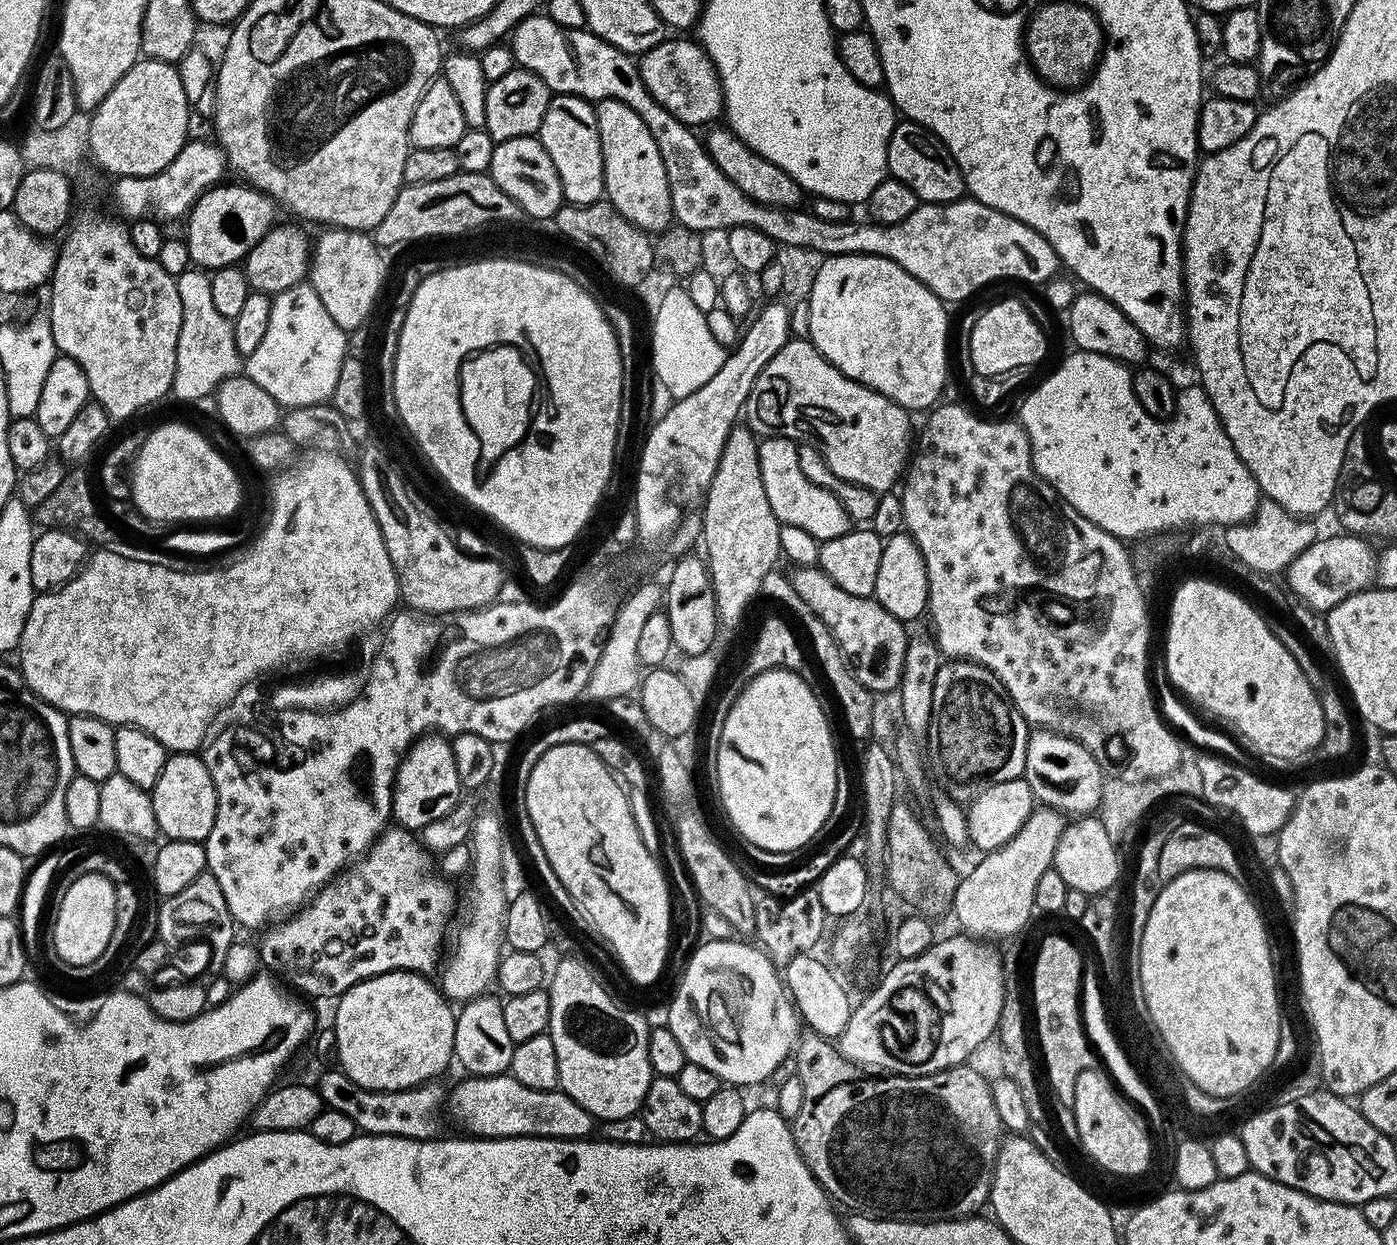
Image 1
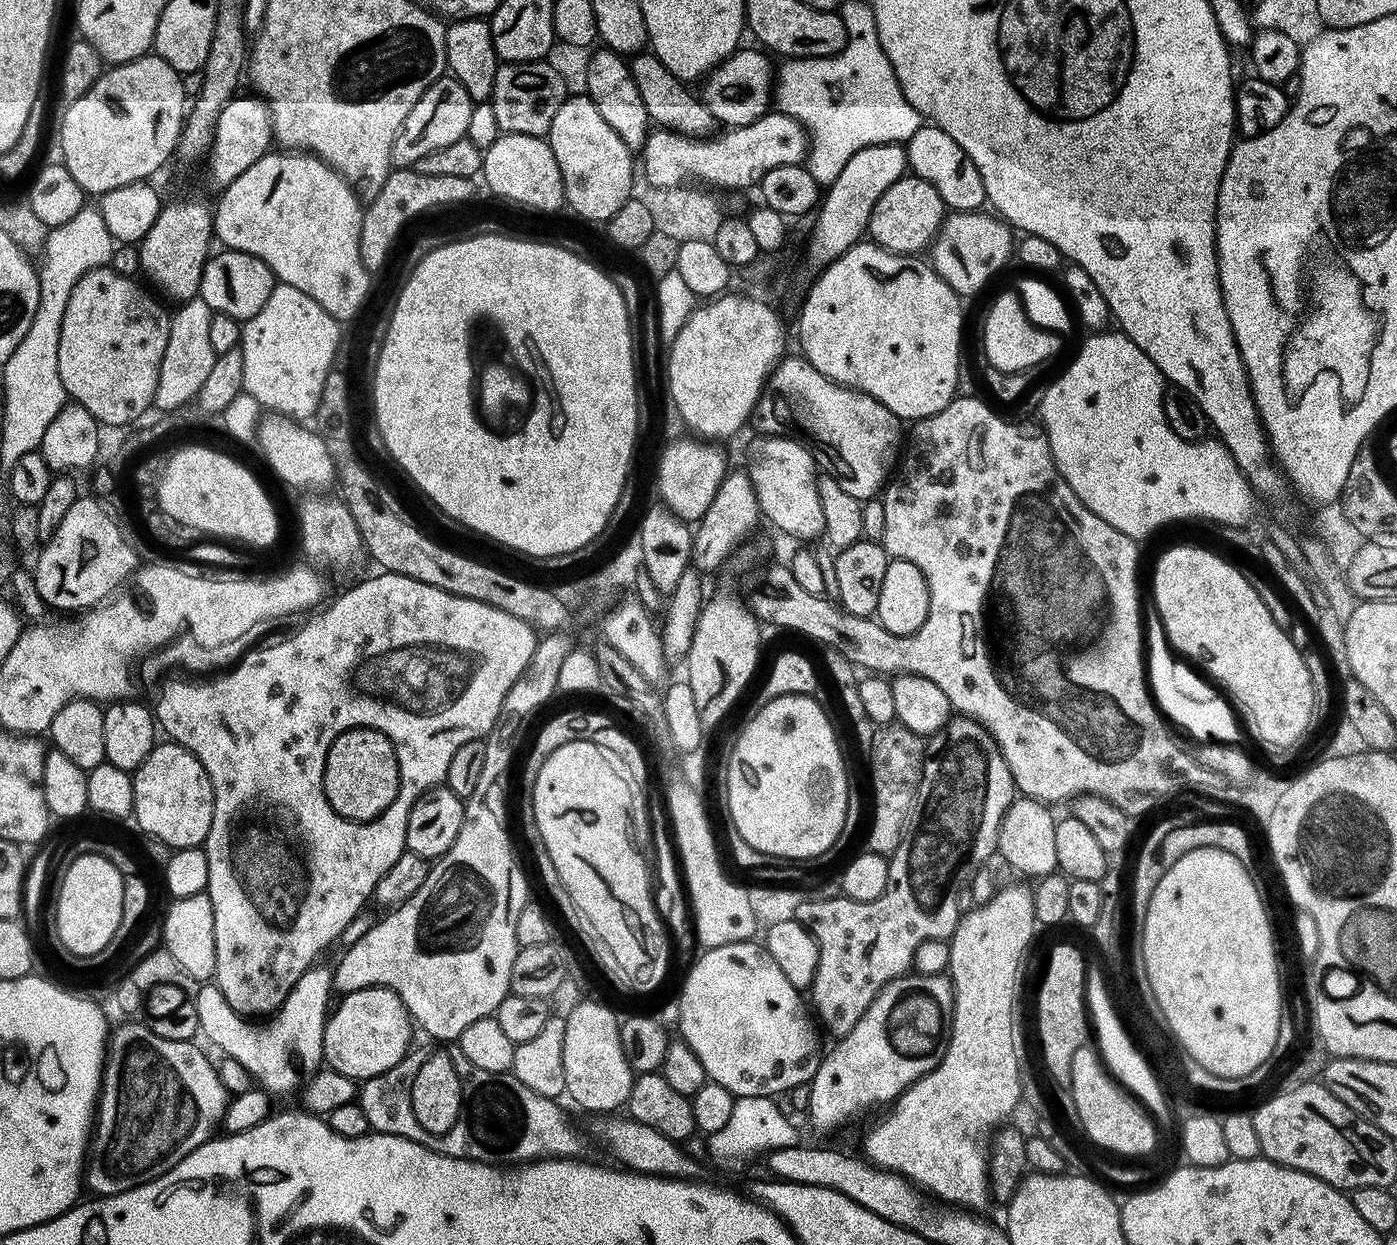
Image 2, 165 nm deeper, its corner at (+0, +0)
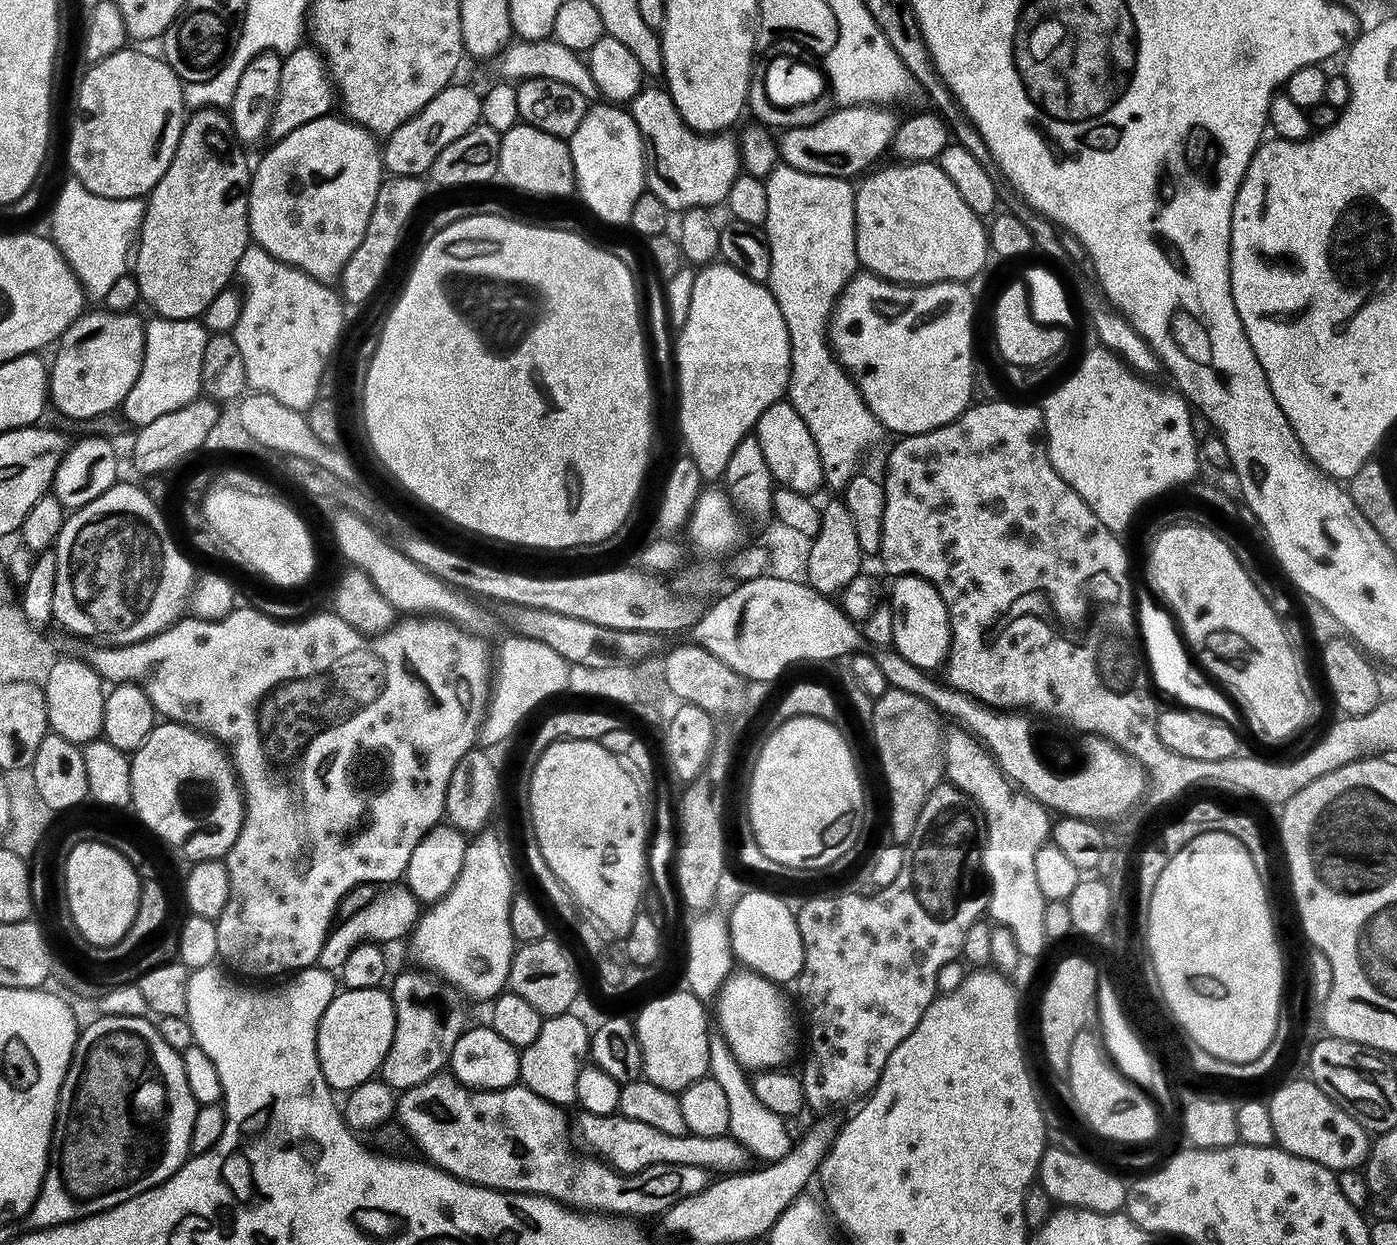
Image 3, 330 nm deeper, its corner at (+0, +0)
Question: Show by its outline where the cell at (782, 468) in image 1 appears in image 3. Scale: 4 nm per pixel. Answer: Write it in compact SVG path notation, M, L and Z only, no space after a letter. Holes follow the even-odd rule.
M791 402L772 404L758 418L754 433L761 444L766 464L772 471L777 485L812 494L816 487L824 484L824 471L818 454L818 446L814 446L814 438L810 438L810 430L806 430L806 422L802 422L798 410L794 410Z

